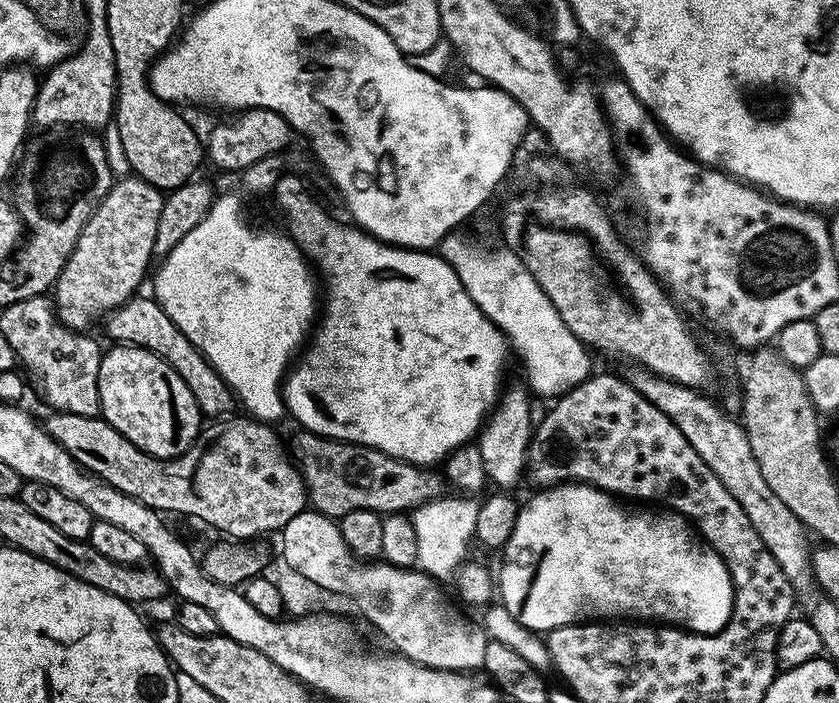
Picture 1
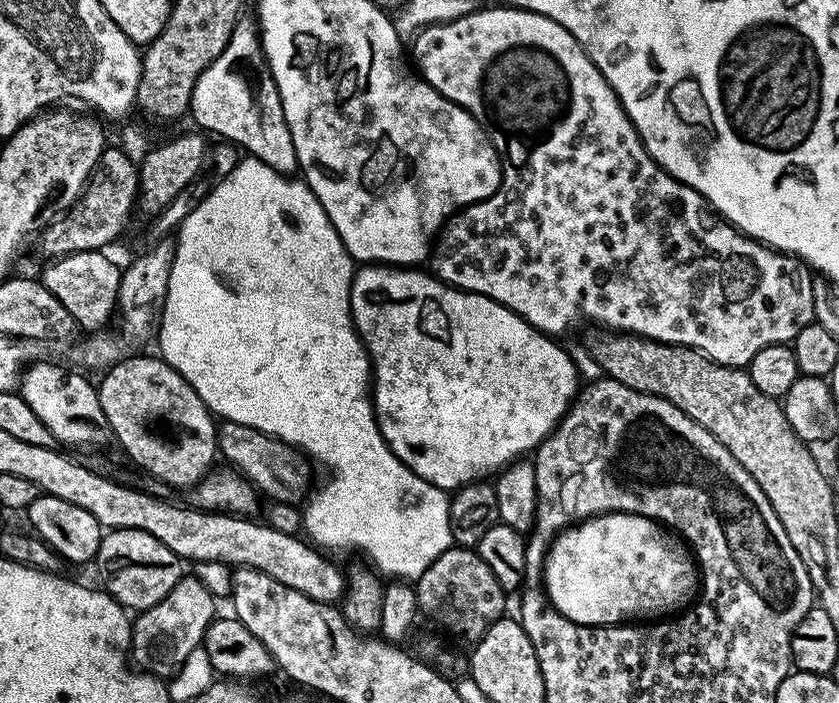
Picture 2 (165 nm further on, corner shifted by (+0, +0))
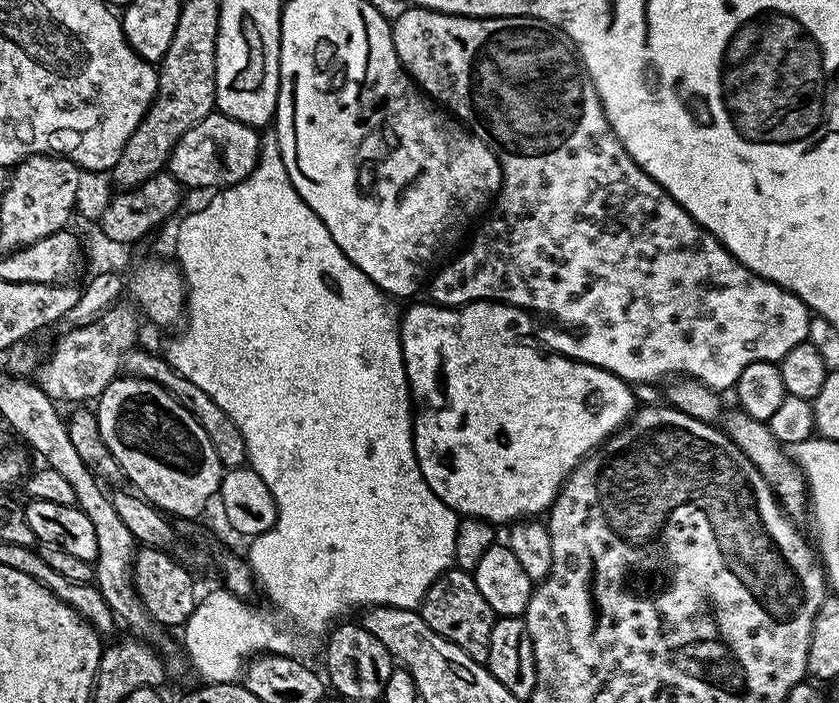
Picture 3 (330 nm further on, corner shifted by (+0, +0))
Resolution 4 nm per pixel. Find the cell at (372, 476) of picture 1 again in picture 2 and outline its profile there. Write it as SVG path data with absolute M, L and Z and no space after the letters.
M223 421L216 429L216 450L222 460L224 456L223 463L227 467L239 472L257 493L264 495L265 492L270 498L269 501L299 505L313 487L313 465L309 457L299 448L290 446L262 430L254 430L254 426L242 426L242 422Z

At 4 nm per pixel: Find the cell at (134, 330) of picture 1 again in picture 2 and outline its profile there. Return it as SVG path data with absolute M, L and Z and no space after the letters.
M75 252L69 256L53 259L44 268L42 283L66 310L76 319L77 325L84 330L100 330L116 312L116 299L120 285L121 265L116 265L110 257L99 252Z

